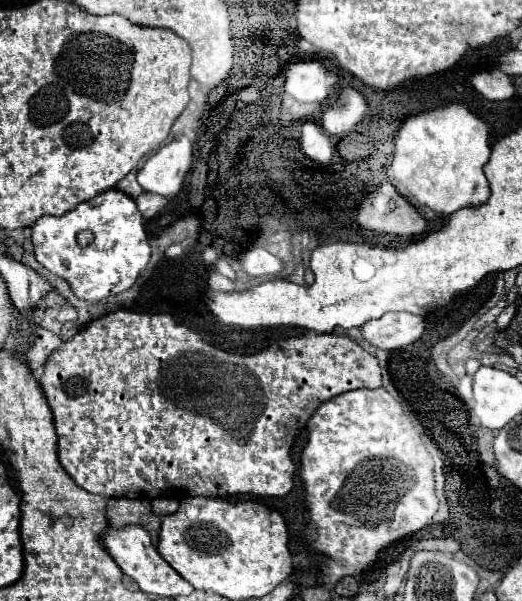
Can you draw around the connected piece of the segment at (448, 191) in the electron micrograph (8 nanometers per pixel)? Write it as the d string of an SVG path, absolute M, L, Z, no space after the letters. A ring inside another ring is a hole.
M449 102L445 106L433 108L433 110L423 110L419 114L413 114L405 118L401 124L401 130L395 136L395 152L393 152L393 162L391 168L387 168L389 181L399 191L407 197L415 207L427 207L435 212L443 214L453 214L461 208L475 206L487 200L489 196L489 182L483 174L483 166L491 154L489 146L489 128L481 118L477 118L465 104L459 102Z

